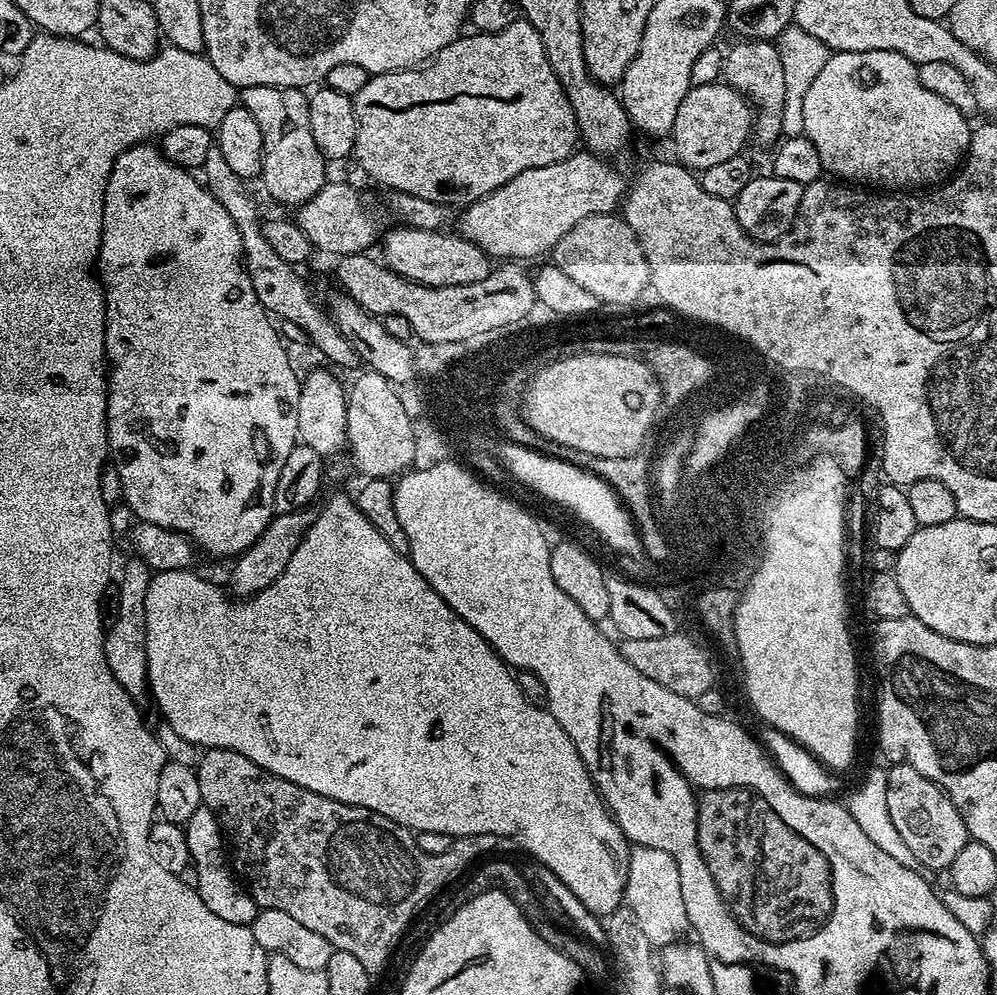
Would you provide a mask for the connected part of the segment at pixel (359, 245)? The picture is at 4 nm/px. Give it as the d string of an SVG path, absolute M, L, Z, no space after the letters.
M329 179L309 200L295 209L296 225L310 238L317 253L329 252L333 258L355 256L369 251L368 247L381 235L380 220L376 212L364 201L364 196L344 180Z

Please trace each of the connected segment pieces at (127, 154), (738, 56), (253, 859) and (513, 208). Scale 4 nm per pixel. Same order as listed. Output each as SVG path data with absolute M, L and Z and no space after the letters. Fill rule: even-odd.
M141 142L133 144L124 153L116 159L114 166L110 170L110 178L106 182L106 194L104 195L104 213L102 214L102 238L100 239L100 259L98 261L98 279L104 289L104 354L106 364L111 371L107 373L108 377L108 450L114 454L114 467L118 470L118 478L122 478L122 497L123 503L128 503L130 511L136 515L135 519L140 522L157 524L174 529L175 532L181 532L184 536L189 536L192 543L196 545L201 553L209 552L212 556L228 556L235 558L240 553L247 550L266 530L266 526L276 512L276 503L274 502L274 490L278 490L278 474L282 474L282 465L285 464L290 450L298 442L298 394L300 393L301 377L296 376L292 369L292 360L288 357L288 352L284 349L284 344L280 341L280 336L276 333L273 317L264 309L262 302L258 302L258 294L254 294L254 286L248 277L248 271L244 268L242 259L244 251L242 250L242 234L238 234L238 226L234 226L234 218L226 214L226 206L214 198L214 194L208 191L199 179L195 180L193 173L186 168L179 168L174 162L170 162L164 157L164 153L152 142Z
M741 39L736 43L740 44L724 52L723 83L738 90L758 109L754 120L755 143L775 145L782 136L783 103L786 99L785 75L779 50L771 40Z
M209 748L203 755L200 764L195 765L198 790L202 790L200 803L203 807L209 808L218 818L220 830L224 833L227 847L230 849L231 867L235 869L239 879L246 885L246 890L254 898L257 909L282 910L286 914L290 914L290 918L302 922L302 926L307 926L309 930L318 930L318 934L322 934L322 938L326 938L326 942L330 942L333 949L346 950L346 954L354 954L354 958L358 958L358 962L362 962L362 966L367 970L368 975L373 978L379 977L379 972L387 966L392 951L399 946L404 931L412 924L412 919L415 916L417 919L437 896L441 895L453 882L459 881L477 861L492 854L487 854L487 852L494 851L496 844L498 844L497 837L490 834L461 836L454 840L450 850L446 850L444 854L426 854L425 851L418 848L415 835L409 829L390 822L390 818L382 818L382 814L371 812L357 804L338 802L334 798L314 794L314 790L306 790L294 782L286 782L286 778L278 778L278 774L270 774L270 770L266 770L258 762L246 758L246 754L235 752L229 748Z
M576 150L562 162L522 170L522 174L514 174L514 178L482 198L471 201L461 211L465 212L460 216L459 235L477 244L490 258L501 256L499 259L504 262L525 262L543 252L551 253L562 236L587 216L615 213L621 207L626 191L626 176L624 180L623 174L608 164L611 163L595 152Z

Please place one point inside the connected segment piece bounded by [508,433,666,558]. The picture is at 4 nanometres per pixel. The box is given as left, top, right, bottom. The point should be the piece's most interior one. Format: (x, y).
(626, 475)

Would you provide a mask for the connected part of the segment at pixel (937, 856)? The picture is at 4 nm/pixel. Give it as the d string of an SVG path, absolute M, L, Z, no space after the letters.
M892 764L886 778L887 809L890 820L906 842L908 849L920 863L921 869L932 872L951 869L954 858L970 839L962 814L950 802L950 798L930 778L918 774L909 764Z

